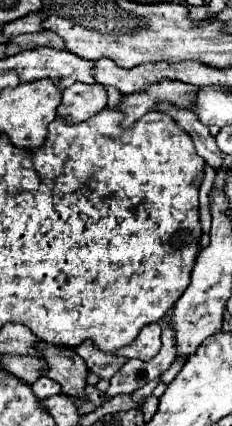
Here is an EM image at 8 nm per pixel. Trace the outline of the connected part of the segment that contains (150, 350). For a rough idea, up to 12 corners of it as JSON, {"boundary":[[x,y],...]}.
{"boundary":[[154,322],[116,352],[124,358],[152,360],[160,346],[162,328]]}

